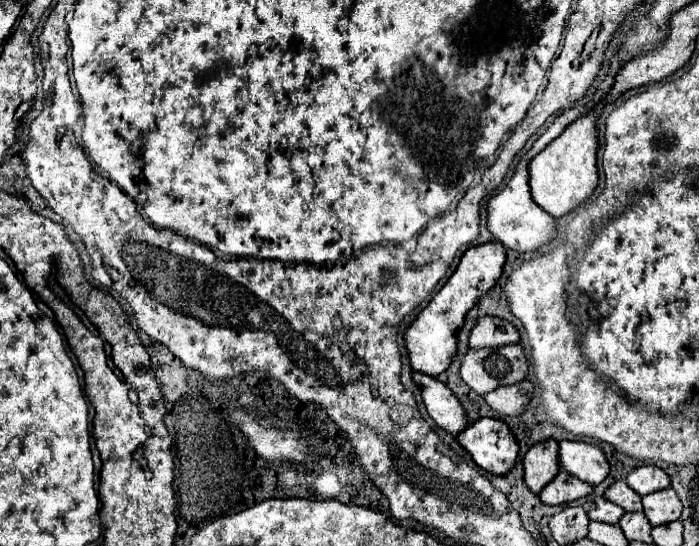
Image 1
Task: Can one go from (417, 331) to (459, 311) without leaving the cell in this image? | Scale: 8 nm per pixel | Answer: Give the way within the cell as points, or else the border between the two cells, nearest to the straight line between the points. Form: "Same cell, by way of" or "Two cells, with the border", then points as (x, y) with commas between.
Same cell, by way of (437, 329)

